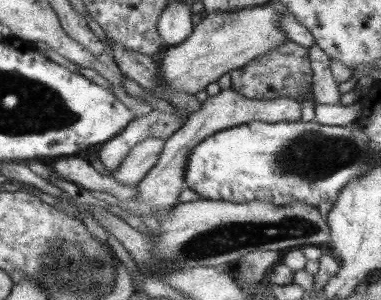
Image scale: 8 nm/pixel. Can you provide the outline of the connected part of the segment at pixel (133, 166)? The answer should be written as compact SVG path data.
M149 137L135 144L119 169L111 176L126 186L141 183L159 161L165 143L166 141L162 138Z

